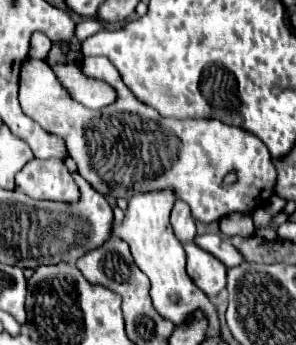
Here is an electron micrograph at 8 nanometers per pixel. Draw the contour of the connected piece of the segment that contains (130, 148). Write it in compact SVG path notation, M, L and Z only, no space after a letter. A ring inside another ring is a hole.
M86 57L84 73L96 79L104 79L106 83L112 83L120 99L116 99L112 107L104 107L100 111L86 111L86 107L80 107L74 99L70 99L70 95L60 87L56 75L44 61L26 59L22 63L22 73L20 73L20 105L22 105L22 111L28 117L32 117L36 123L40 123L42 129L54 135L60 135L68 143L70 157L78 163L78 173L96 191L104 195L112 195L112 197L120 195L128 199L132 193L174 187L178 199L184 199L190 205L194 219L204 221L204 223L218 221L224 215L230 215L234 211L250 213L254 211L254 207L258 207L260 203L266 203L274 195L276 167L274 167L268 147L256 135L240 127L220 123L218 119L166 119L162 117L152 107L144 105L140 99L132 95L132 91L122 81L118 69L104 57ZM232 169L238 175L238 183L236 187L224 189L222 179Z

